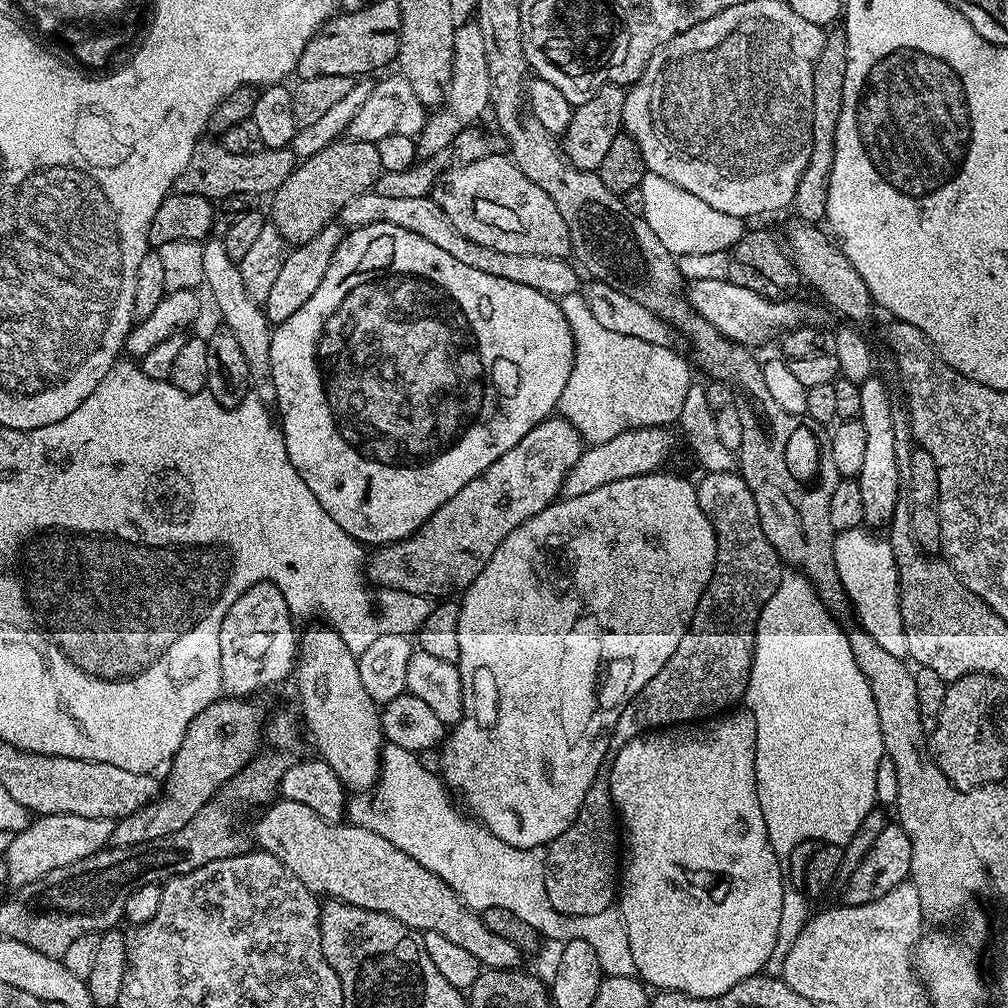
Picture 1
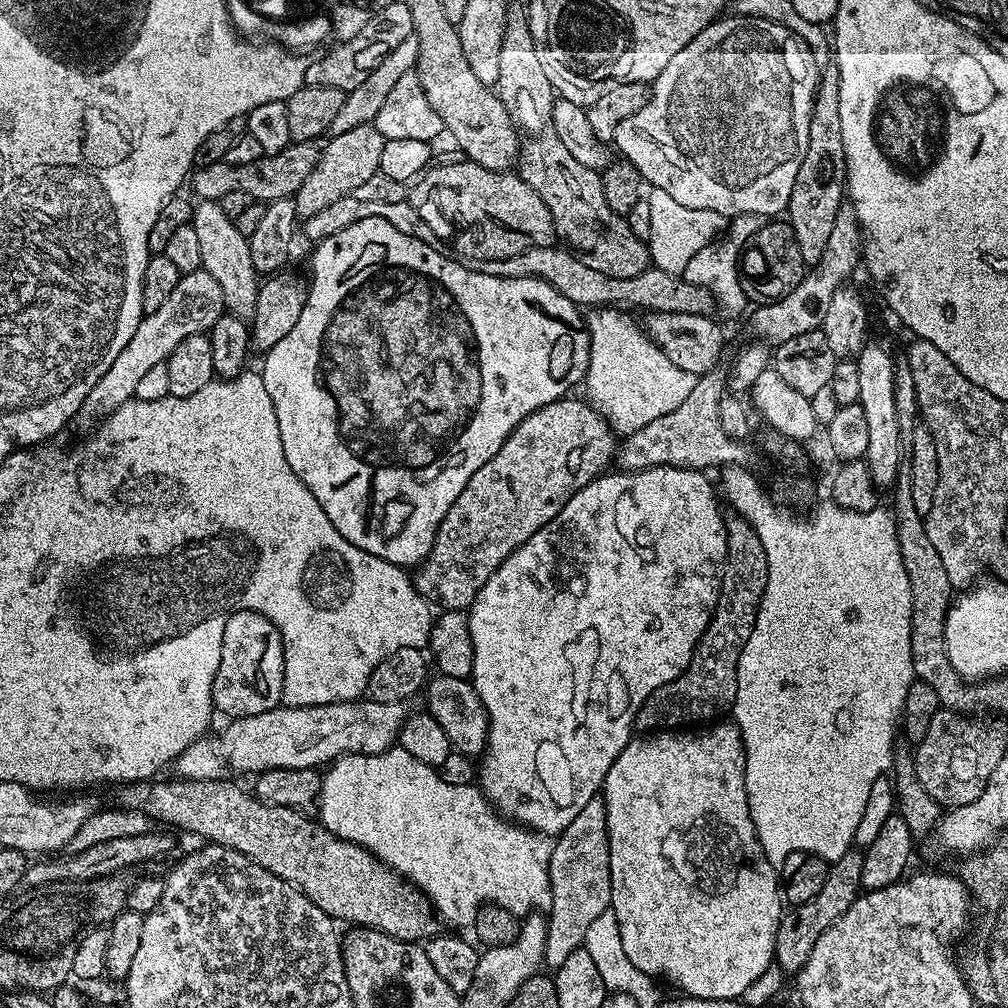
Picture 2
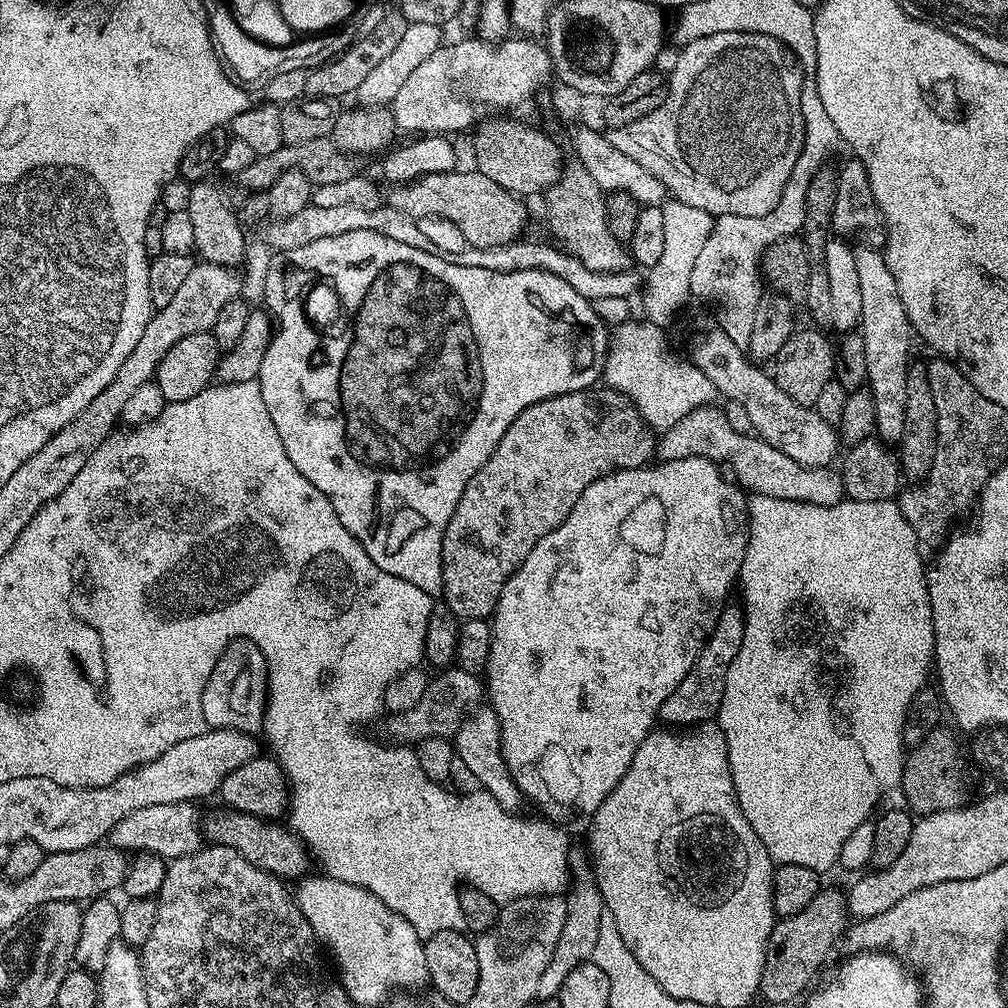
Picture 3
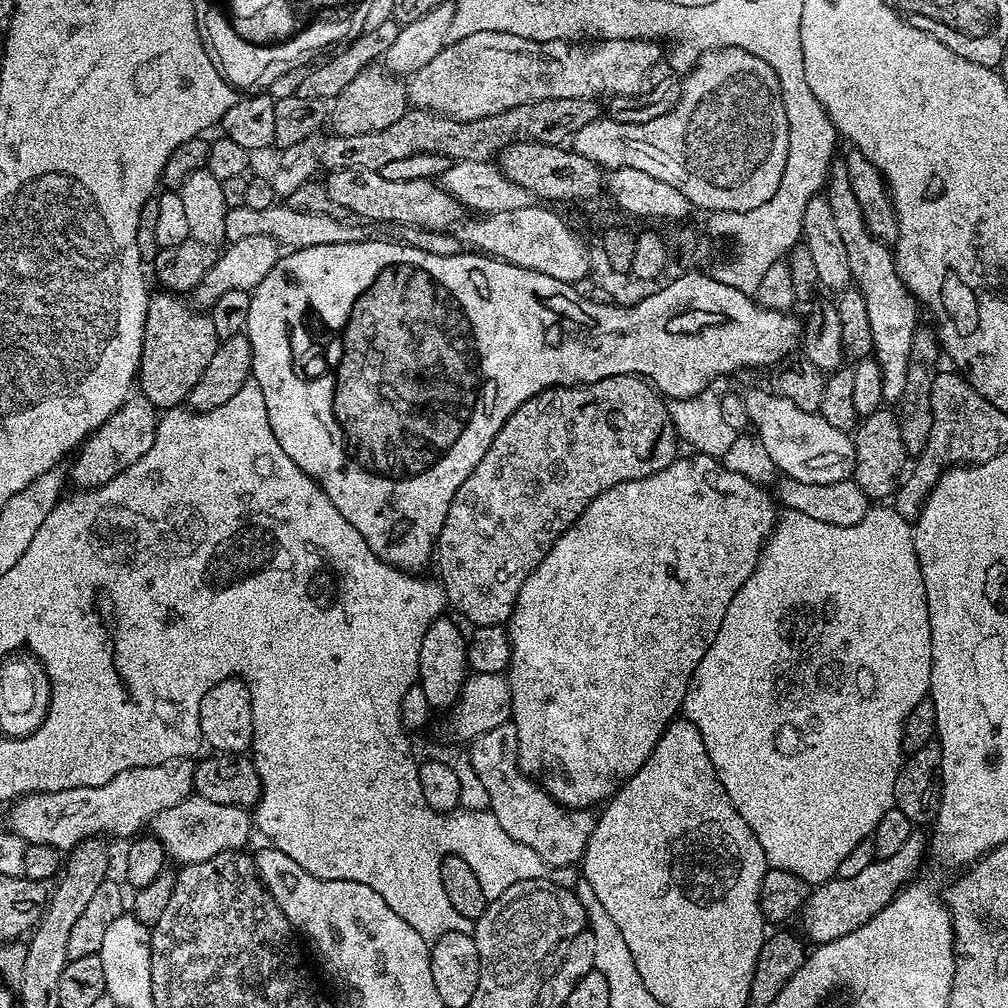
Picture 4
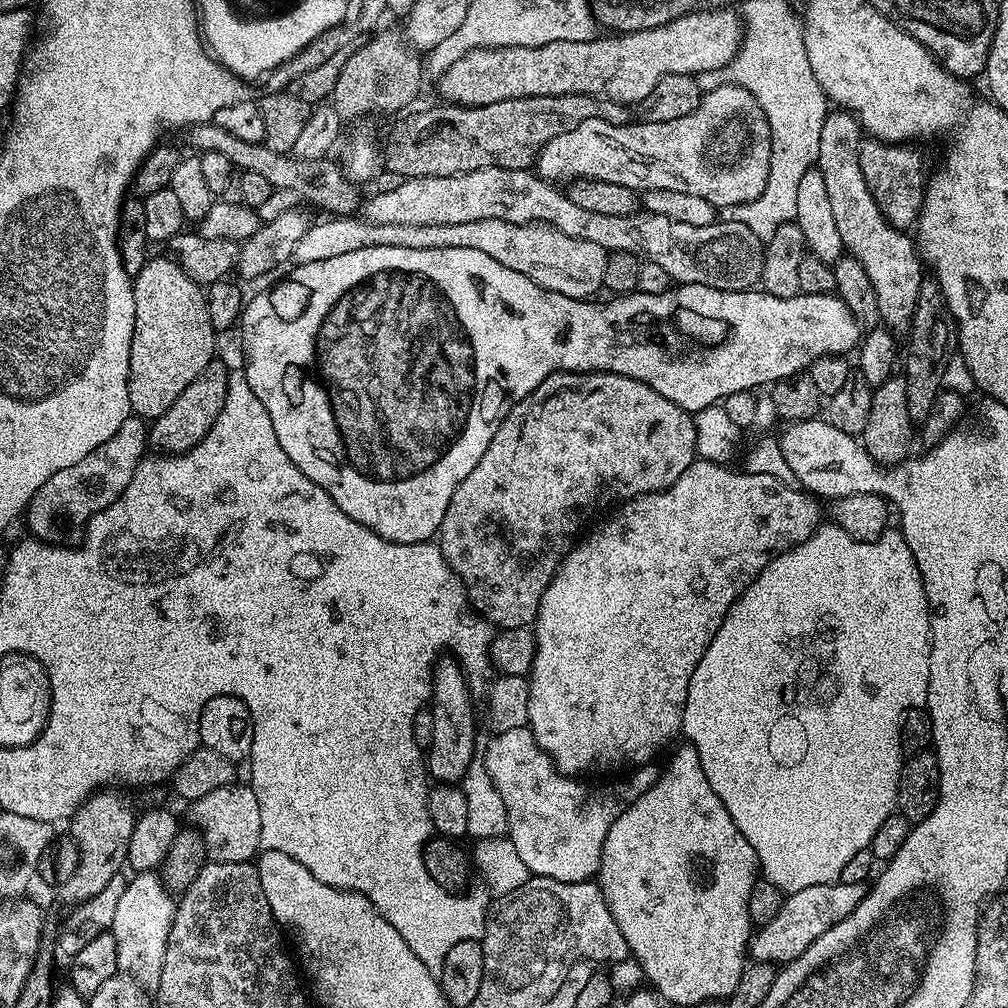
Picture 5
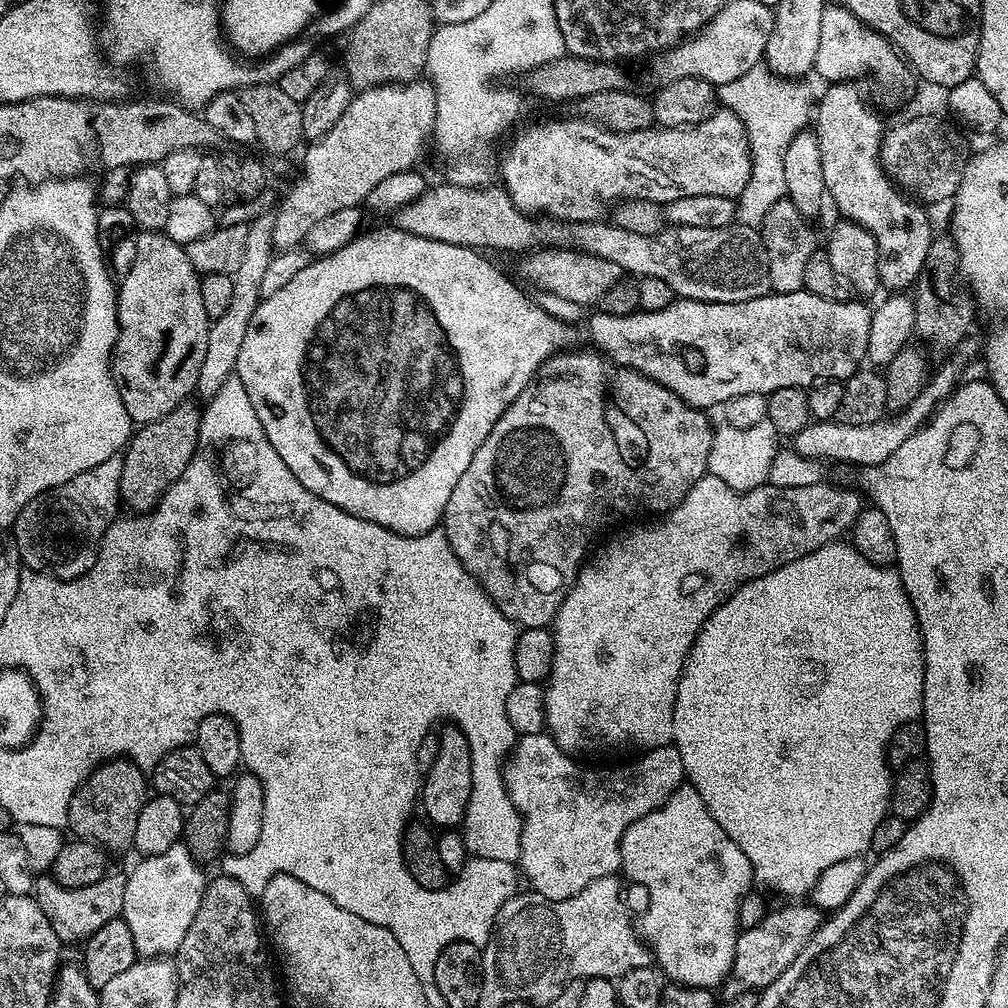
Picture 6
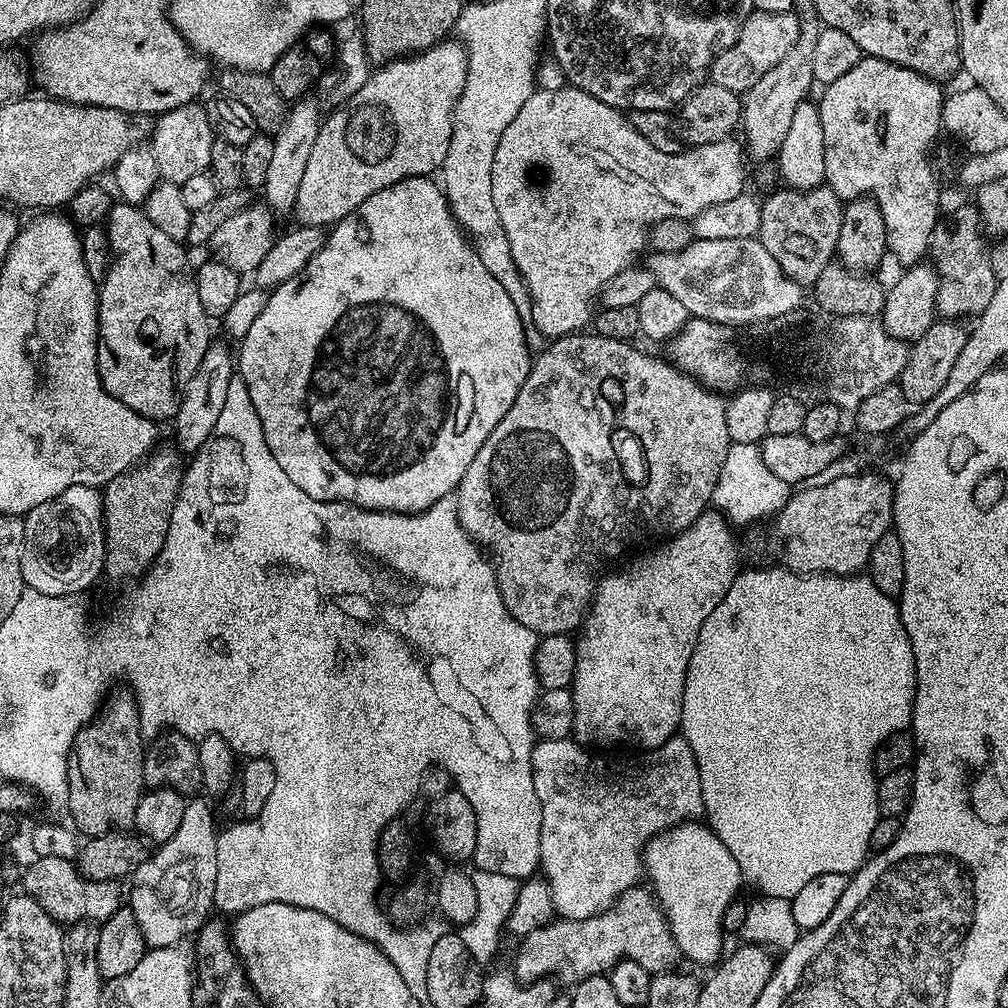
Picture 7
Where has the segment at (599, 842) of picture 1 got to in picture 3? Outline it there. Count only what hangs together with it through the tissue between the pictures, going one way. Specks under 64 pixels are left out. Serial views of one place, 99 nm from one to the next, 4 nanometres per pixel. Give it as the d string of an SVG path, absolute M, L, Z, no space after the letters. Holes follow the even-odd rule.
M576 850L568 853L568 866L570 869L570 887L568 896L566 895L566 926L562 926L562 936L554 946L554 954L550 966L546 966L546 971L542 973L542 978L538 978L537 997L542 1000L551 1000L559 997L562 990L562 982L566 982L570 970L574 966L591 961L594 954L594 946L598 944L598 938L602 934L600 923L605 923L606 909L604 900L600 896L600 887L596 885L596 873L590 863L589 857L583 851Z

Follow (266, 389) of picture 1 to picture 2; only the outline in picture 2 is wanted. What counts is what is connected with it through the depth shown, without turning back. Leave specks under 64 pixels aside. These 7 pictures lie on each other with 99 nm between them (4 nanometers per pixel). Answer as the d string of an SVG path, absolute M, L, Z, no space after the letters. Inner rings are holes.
M200 200L192 209L190 221L192 229L198 233L198 243L202 250L201 269L211 274L214 282L222 286L222 298L225 309L231 315L251 321L258 298L258 273L254 258L250 258L248 237L238 230L235 219L224 209L223 203L214 200ZM257 279L257 280L256 280Z

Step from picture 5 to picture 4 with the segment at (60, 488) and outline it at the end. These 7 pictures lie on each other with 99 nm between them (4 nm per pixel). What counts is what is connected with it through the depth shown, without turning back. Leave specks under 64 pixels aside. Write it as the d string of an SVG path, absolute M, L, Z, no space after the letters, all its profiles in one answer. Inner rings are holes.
M129 395L124 405L110 414L107 422L80 445L75 453L77 456L72 464L72 472L70 468L71 483L73 480L77 484L75 487L80 490L97 488L100 484L110 482L110 478L119 472L126 471L134 462L138 462L138 458L142 458L142 454L146 454L146 450L150 450L150 446L154 446L157 419L157 408L145 396Z

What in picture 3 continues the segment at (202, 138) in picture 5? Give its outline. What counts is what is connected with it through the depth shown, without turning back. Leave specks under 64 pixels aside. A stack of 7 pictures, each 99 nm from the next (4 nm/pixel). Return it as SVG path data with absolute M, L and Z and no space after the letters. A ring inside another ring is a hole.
M457 170L430 174L411 184L398 184L387 193L389 205L405 212L407 216L441 216L449 220L464 235L463 243L473 248L502 246L512 240L521 239L524 227L528 224L528 212L524 209L525 201L502 190L498 182L490 182L481 172Z

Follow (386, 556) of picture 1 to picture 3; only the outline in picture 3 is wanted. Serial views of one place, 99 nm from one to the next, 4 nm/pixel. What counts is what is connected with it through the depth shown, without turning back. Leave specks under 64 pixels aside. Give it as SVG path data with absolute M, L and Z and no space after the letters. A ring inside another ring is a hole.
M596 386L583 392L571 392L538 402L514 422L502 434L494 454L466 482L454 514L443 535L442 554L443 597L458 621L488 620L496 611L496 599L502 586L518 570L518 566L534 550L534 546L550 530L562 526L566 514L582 498L582 490L598 478L623 468L643 468L653 459L657 437L645 424L638 410L621 392L607 386Z

